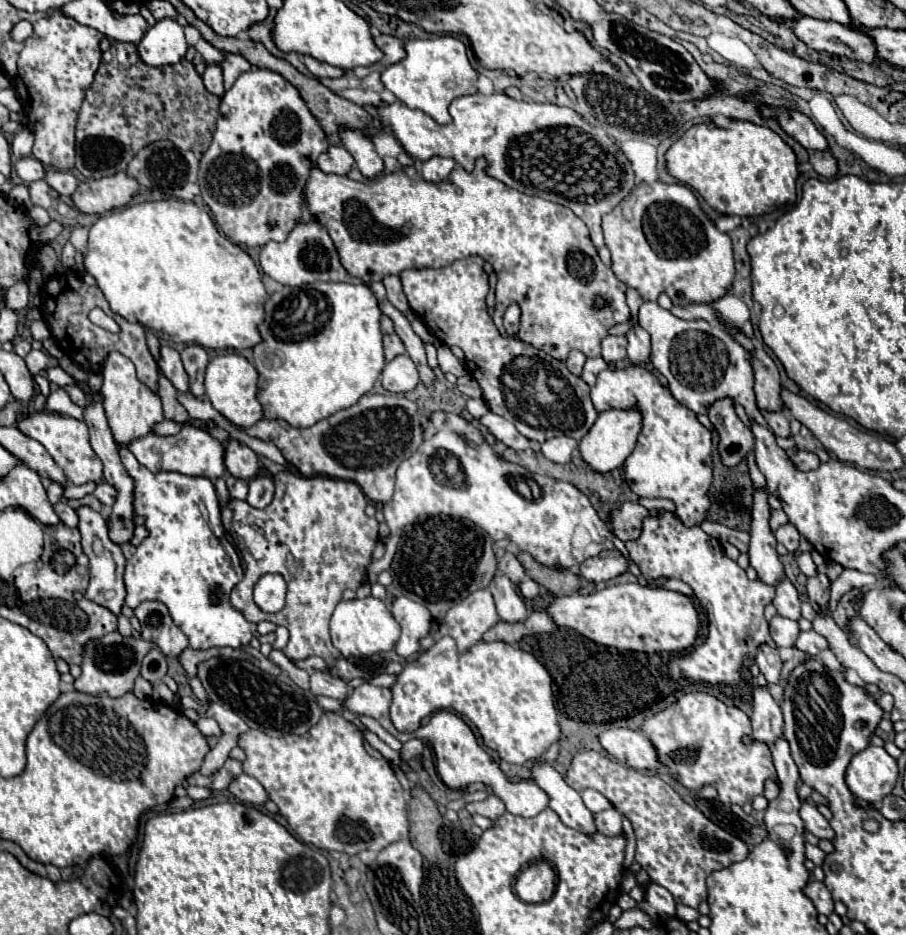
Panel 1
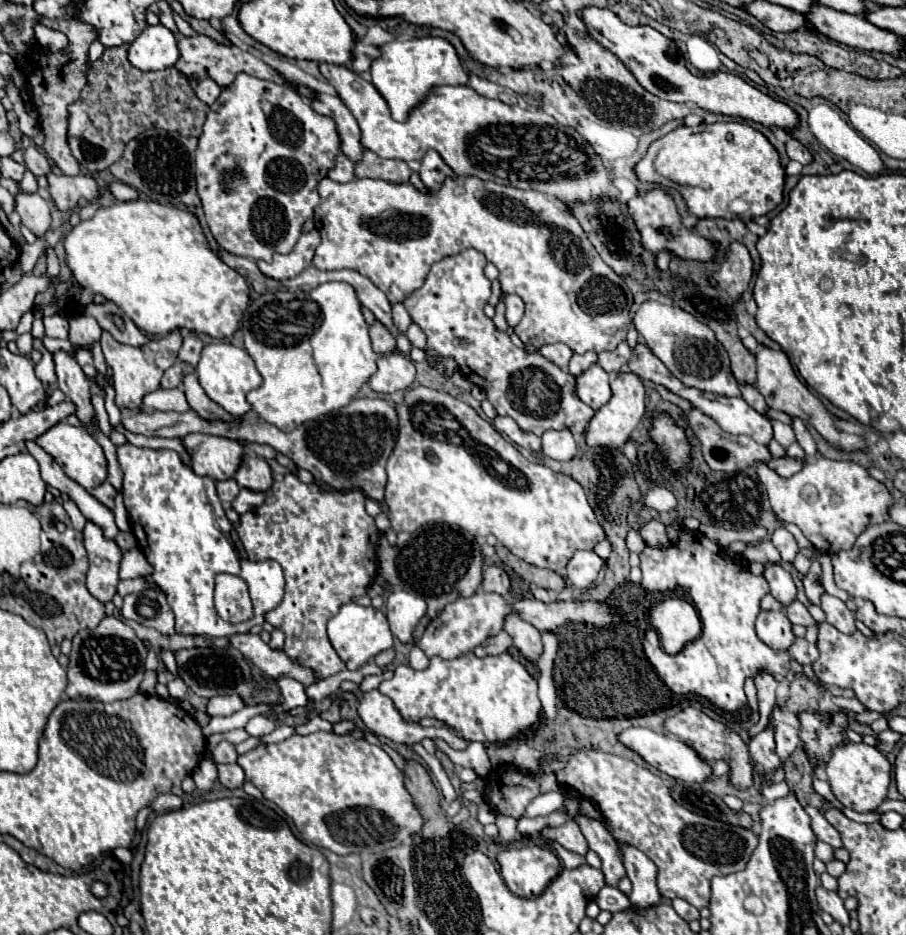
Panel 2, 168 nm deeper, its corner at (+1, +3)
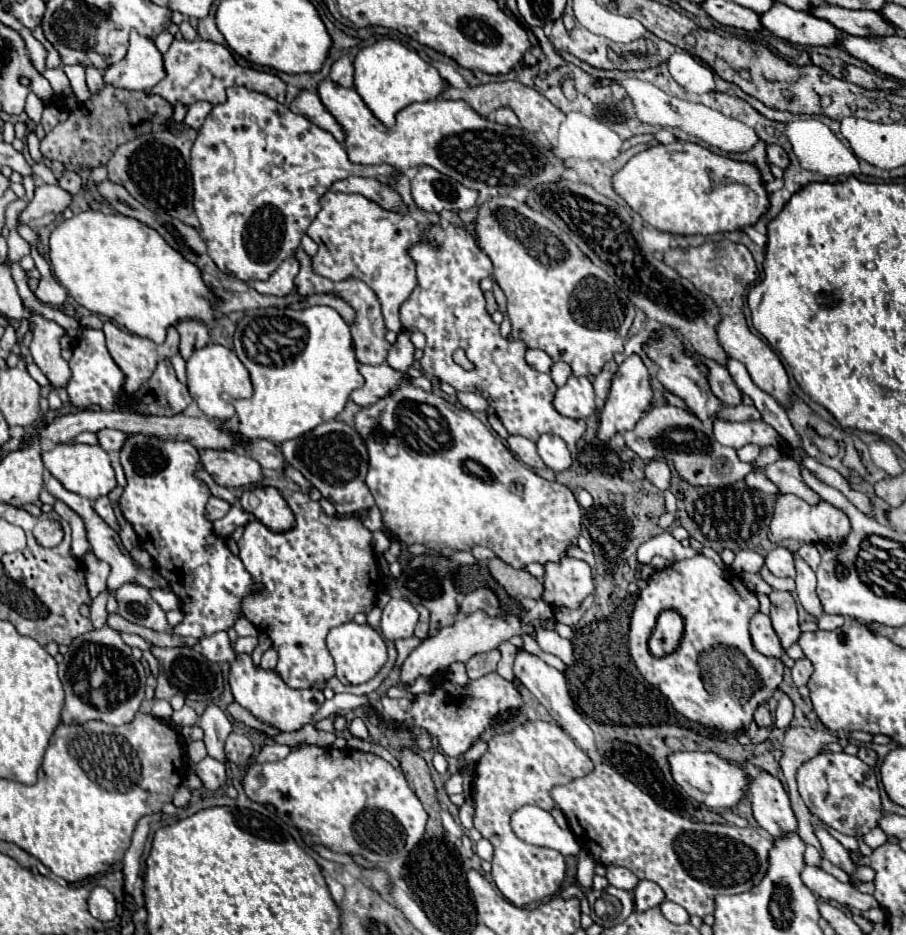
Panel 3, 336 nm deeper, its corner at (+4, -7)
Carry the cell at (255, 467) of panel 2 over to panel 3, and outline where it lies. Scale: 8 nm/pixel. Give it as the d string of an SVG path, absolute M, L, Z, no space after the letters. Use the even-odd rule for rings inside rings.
M255 488L245 490L239 498L241 508L249 514L253 514L261 524L265 524L273 532L287 532L295 524L295 516L281 496L277 488ZM251 496L257 498L257 504L251 504Z

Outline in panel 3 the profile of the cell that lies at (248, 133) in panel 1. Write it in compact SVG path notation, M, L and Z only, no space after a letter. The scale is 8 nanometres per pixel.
M229 88L227 102L217 104L209 112L191 150L191 176L195 190L193 208L201 222L201 236L207 242L209 256L221 272L245 282L267 280L283 260L295 254L309 224L321 210L319 198L333 182L349 176L391 180L399 172L401 170L389 164L353 164L347 158L345 148L329 132L311 124L305 116L293 114L277 100L247 88Z

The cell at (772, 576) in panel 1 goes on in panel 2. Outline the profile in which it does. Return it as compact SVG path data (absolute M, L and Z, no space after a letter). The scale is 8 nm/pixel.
M764 562L764 578L770 584L770 594L774 594L784 606L796 598L796 586L792 576L778 562Z

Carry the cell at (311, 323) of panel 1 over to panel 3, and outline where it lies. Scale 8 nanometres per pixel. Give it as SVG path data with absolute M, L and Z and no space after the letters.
M311 306L307 310L279 310L279 308L257 308L247 310L237 322L233 334L235 354L251 374L253 396L247 400L235 400L235 412L239 418L239 432L249 440L269 440L273 444L283 444L297 436L307 434L321 422L333 420L347 404L349 394L361 388L365 382L357 370L357 360L353 352L351 332L347 322L329 306Z

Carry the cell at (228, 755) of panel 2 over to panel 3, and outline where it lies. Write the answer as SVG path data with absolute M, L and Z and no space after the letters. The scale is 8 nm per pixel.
M209 704L199 718L199 728L205 732L203 742L207 746L207 754L217 758L219 762L225 762L223 744L225 744L225 738L231 734L231 728L233 728L227 714L219 706Z

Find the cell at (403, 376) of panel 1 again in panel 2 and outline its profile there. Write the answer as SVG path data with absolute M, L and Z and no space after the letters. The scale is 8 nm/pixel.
M400 352L384 354L376 360L378 372L370 376L368 384L374 392L382 394L392 394L396 390L408 390L410 384L414 382L416 368L414 362Z

